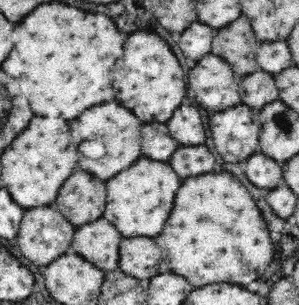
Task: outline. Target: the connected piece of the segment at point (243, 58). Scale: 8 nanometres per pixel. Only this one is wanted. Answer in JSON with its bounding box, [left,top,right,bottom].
[213,17,257,79]

